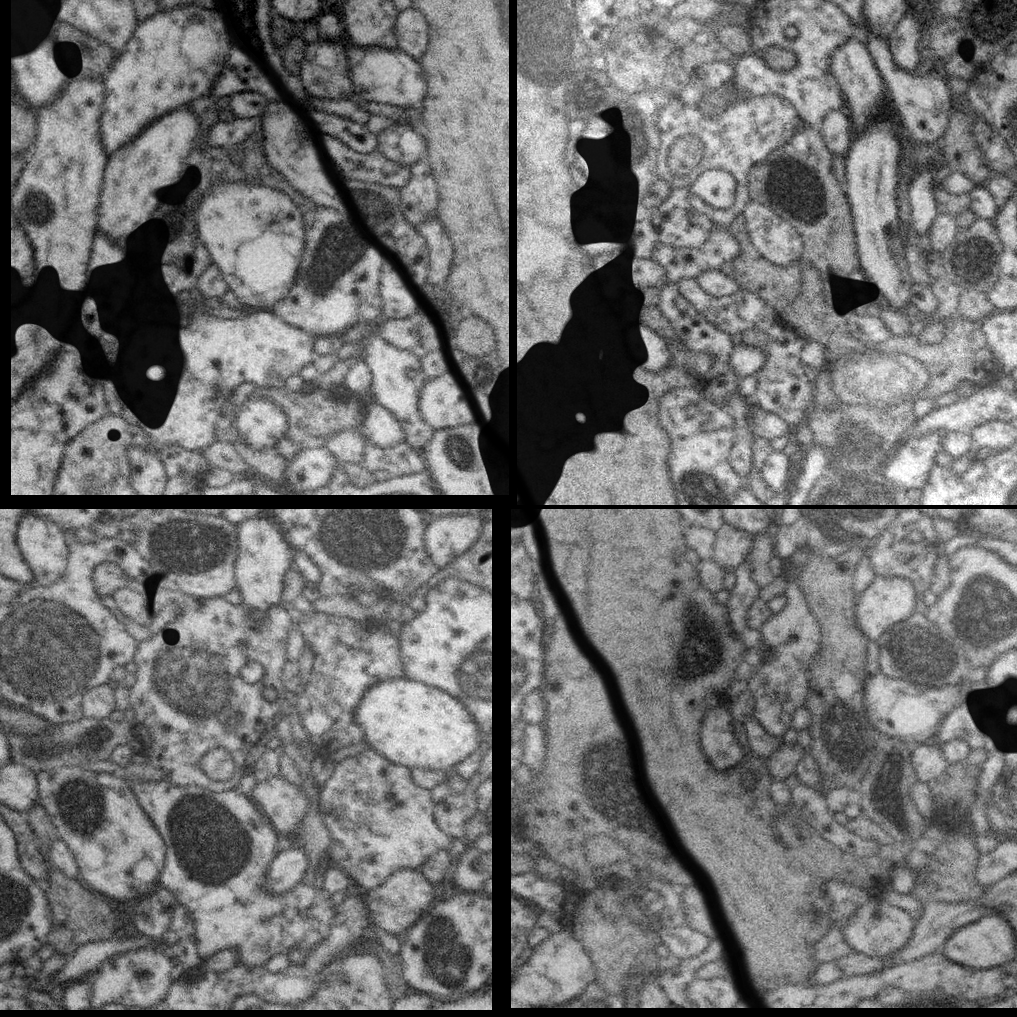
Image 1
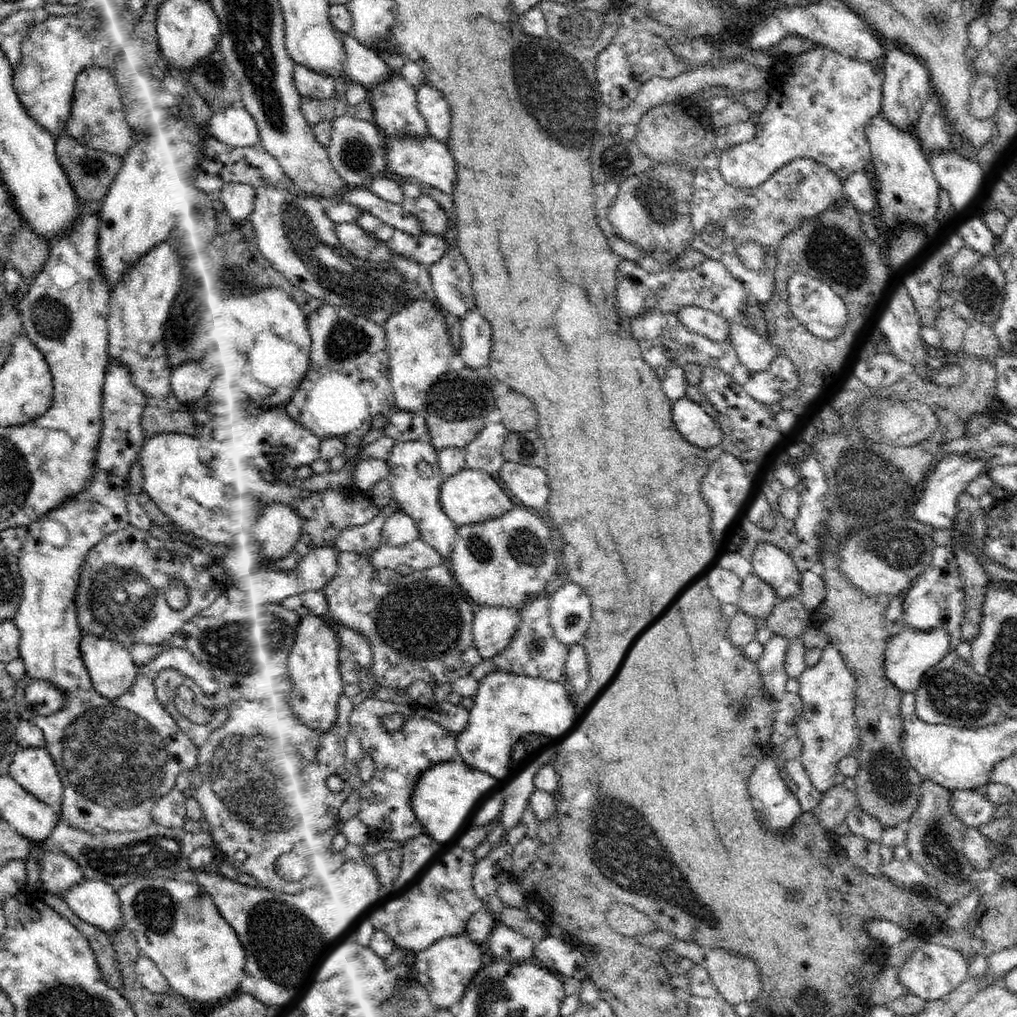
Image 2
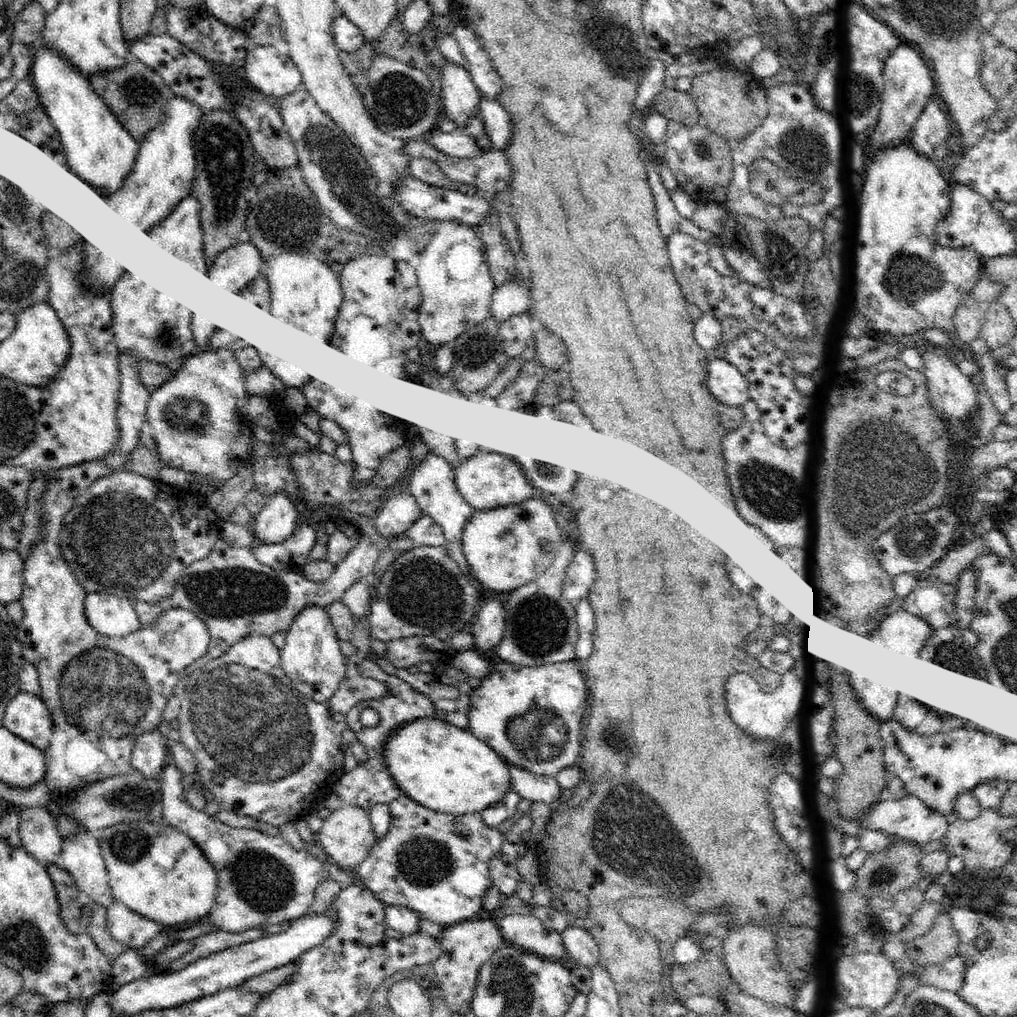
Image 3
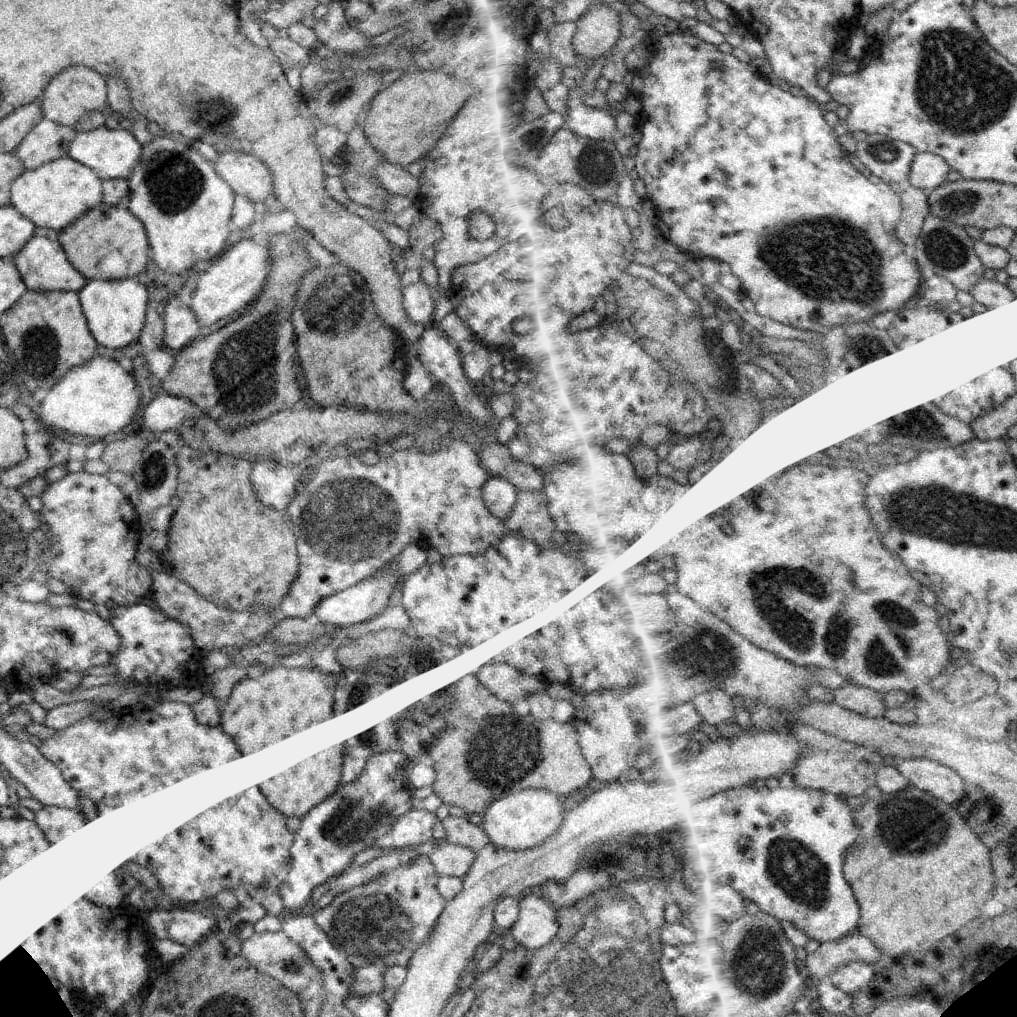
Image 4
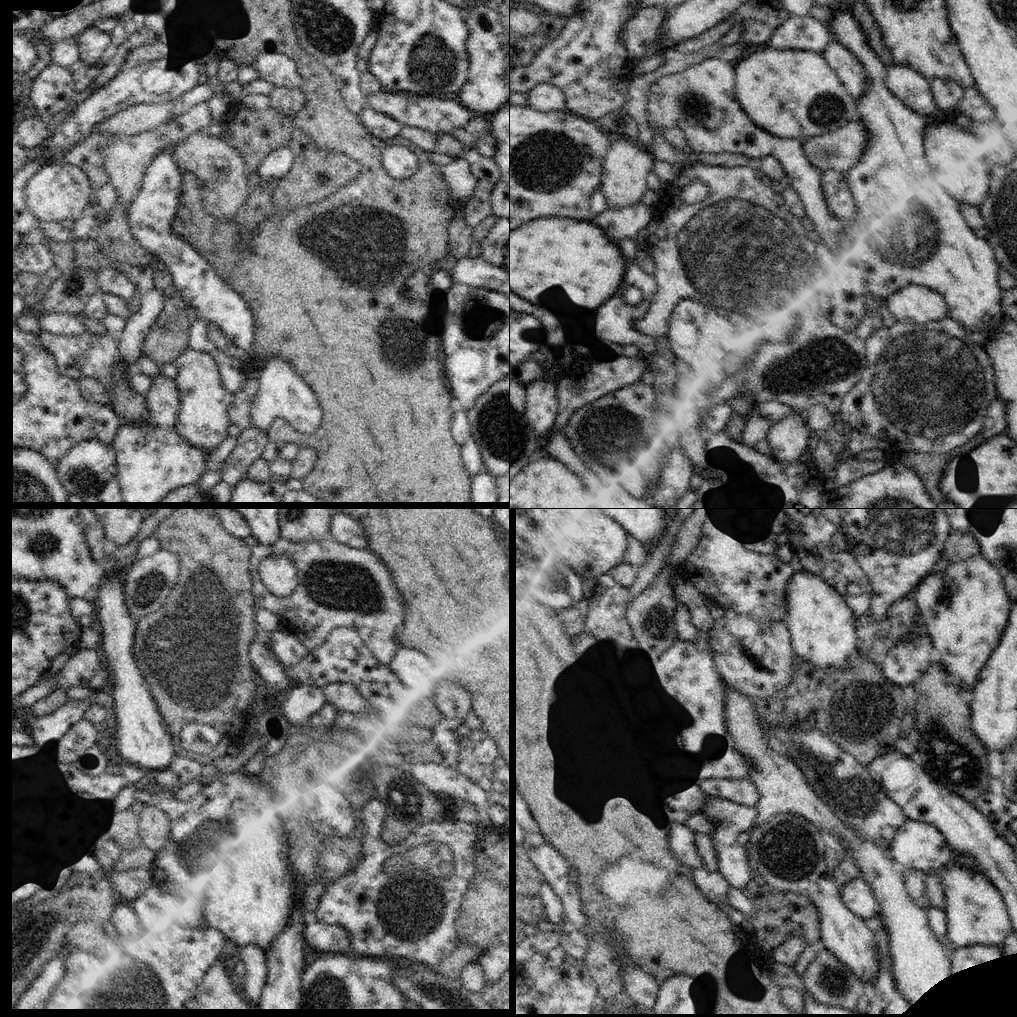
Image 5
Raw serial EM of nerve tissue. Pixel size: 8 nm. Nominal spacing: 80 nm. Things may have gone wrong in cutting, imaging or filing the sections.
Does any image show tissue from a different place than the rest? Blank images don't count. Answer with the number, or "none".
4

